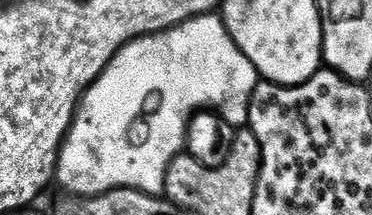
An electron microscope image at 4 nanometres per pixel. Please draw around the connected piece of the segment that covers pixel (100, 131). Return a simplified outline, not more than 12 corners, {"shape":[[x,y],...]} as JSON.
{"shape":[[219,16],[137,37],[80,98],[55,180],[163,194],[192,118],[247,126]]}

